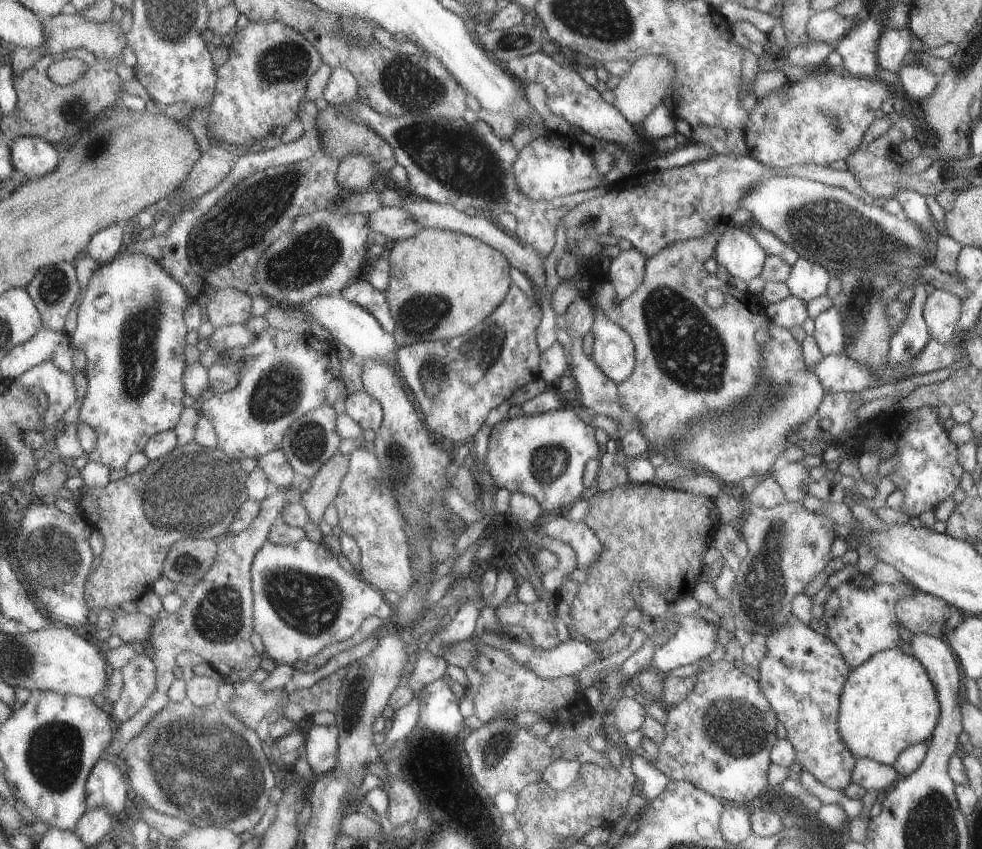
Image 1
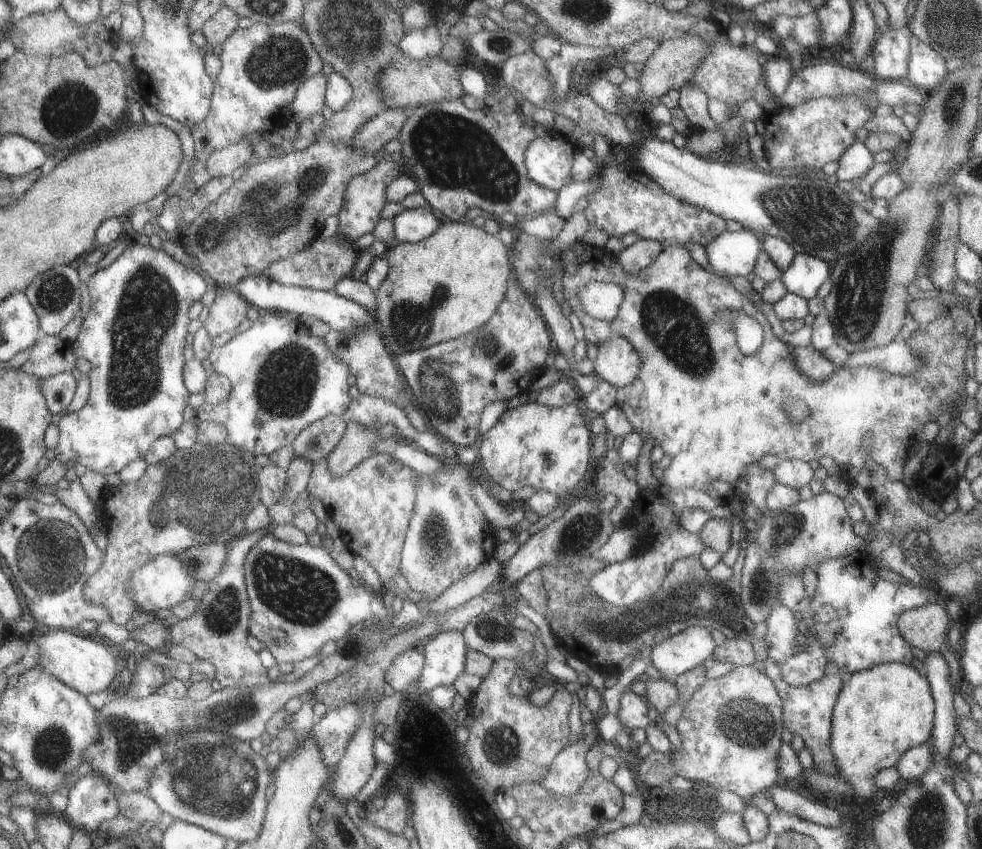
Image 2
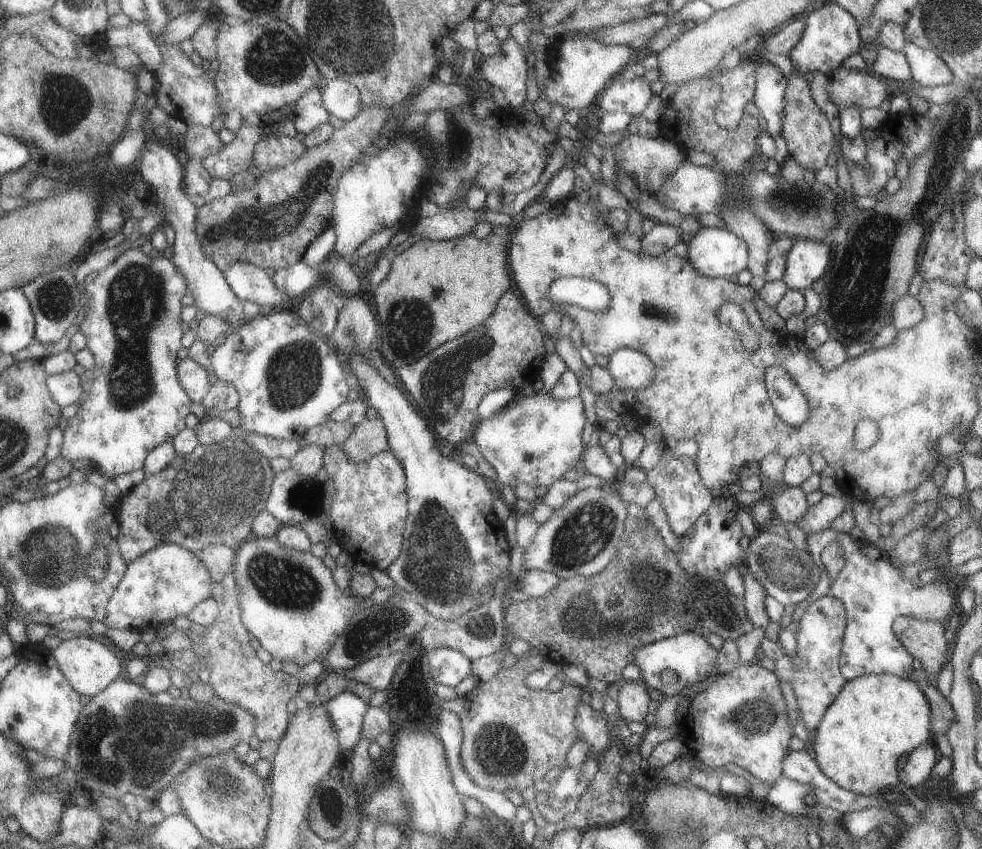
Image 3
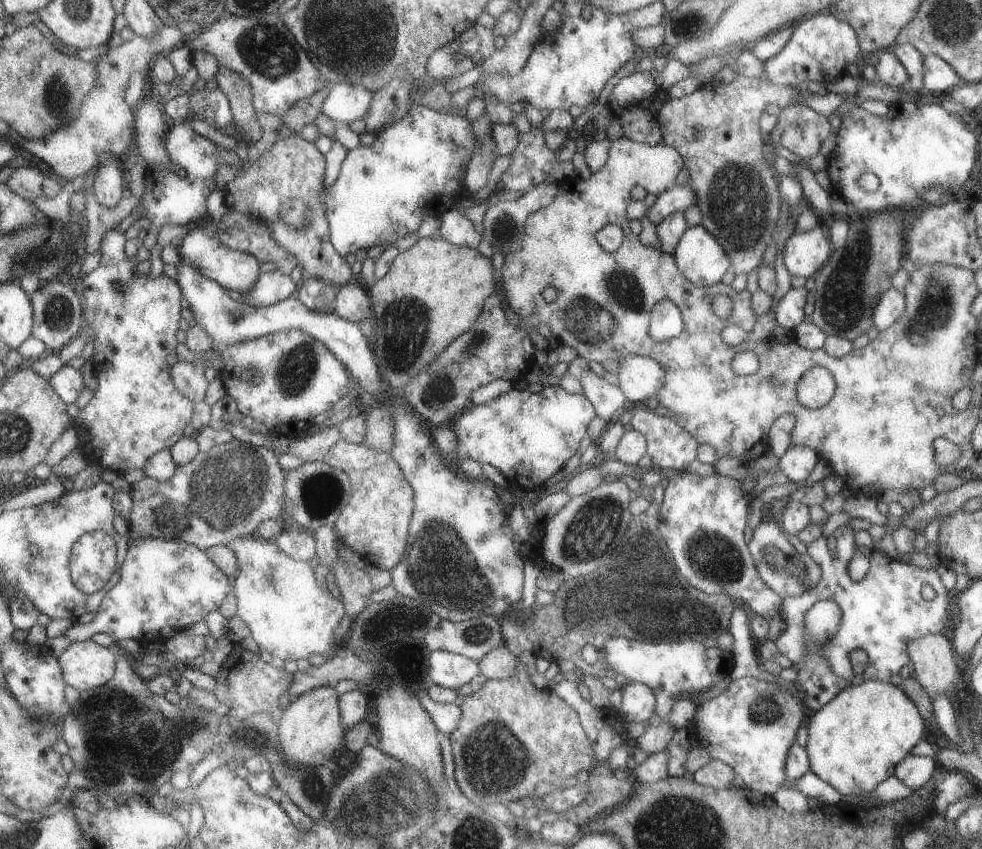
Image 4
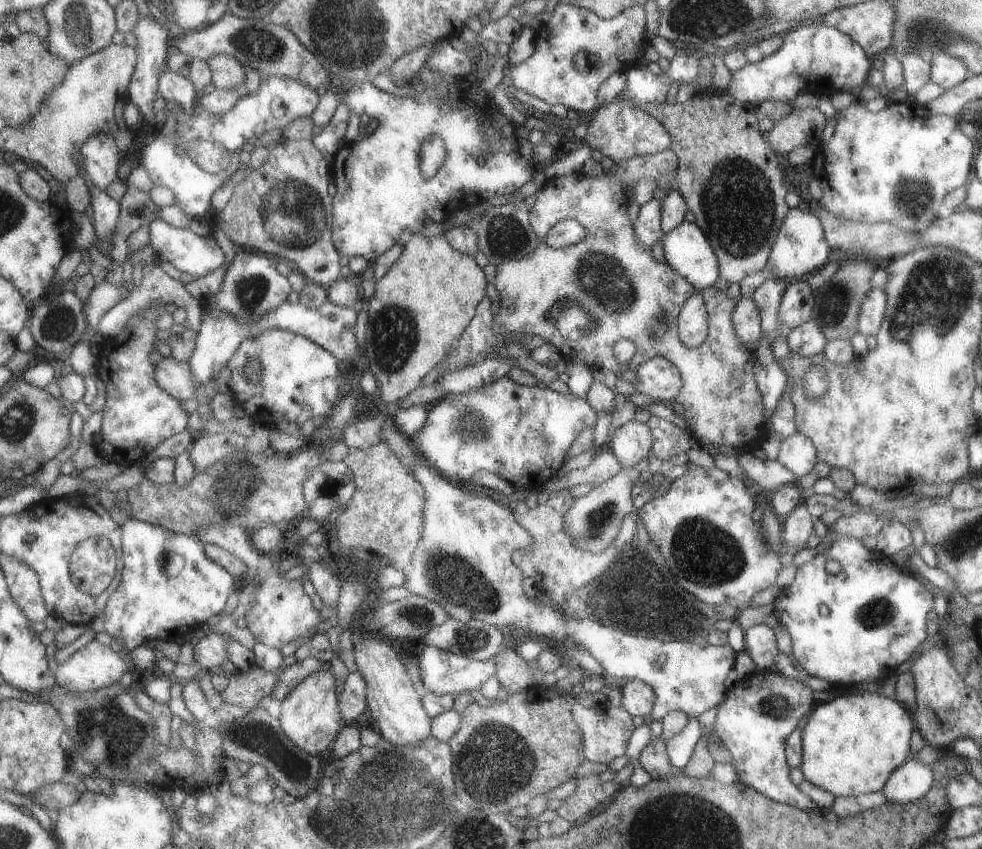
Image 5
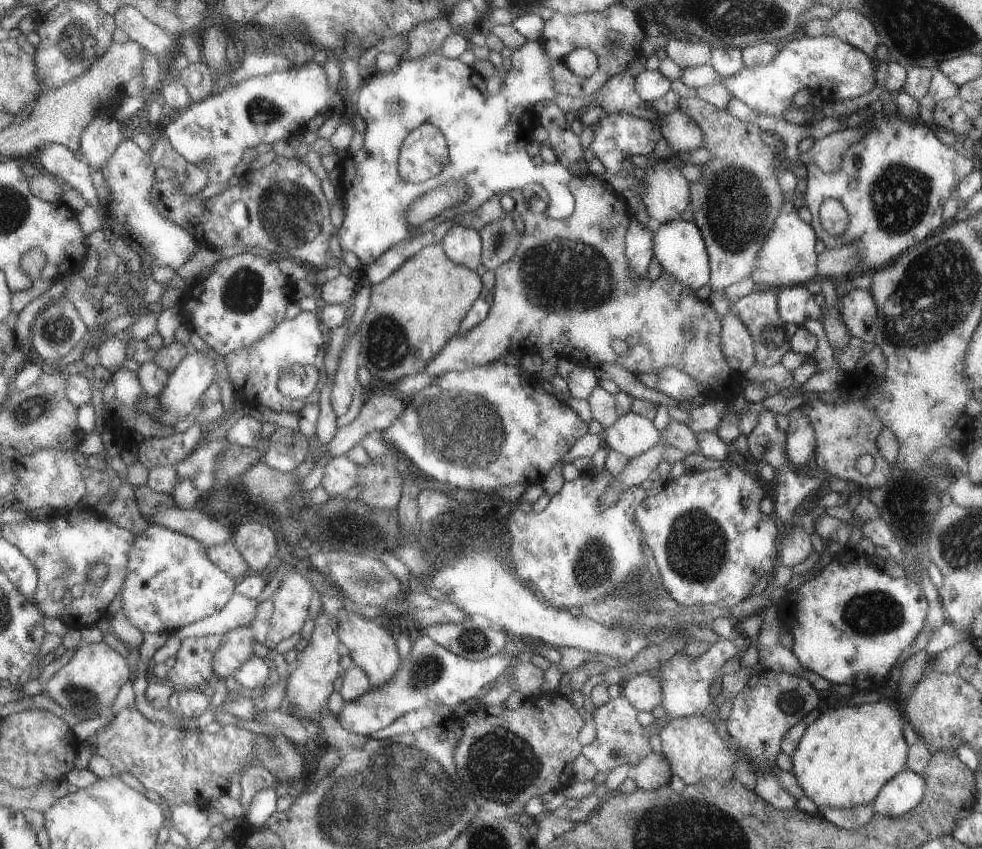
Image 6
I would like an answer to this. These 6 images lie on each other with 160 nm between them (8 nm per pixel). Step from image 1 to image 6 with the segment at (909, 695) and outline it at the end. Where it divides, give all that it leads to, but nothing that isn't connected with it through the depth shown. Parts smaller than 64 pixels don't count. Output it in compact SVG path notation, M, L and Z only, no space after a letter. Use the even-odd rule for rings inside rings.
M878 700L875 703L862 703L860 706L831 708L821 713L798 740L795 750L790 754L791 772L801 792L817 808L829 807L849 809L870 805L879 789L904 768L907 745L902 735L903 713L900 704Z

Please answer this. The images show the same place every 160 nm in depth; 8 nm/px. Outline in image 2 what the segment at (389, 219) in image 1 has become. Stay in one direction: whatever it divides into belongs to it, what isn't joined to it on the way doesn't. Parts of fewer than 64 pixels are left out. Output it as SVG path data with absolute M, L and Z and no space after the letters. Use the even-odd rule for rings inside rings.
M425 208L405 209L391 219L395 242L398 243L419 243L435 234L443 220Z

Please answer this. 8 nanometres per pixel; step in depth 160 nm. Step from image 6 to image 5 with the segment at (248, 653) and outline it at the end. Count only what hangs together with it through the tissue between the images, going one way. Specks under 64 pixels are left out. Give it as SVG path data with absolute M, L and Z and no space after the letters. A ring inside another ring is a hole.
M211 632L204 639L194 645L194 660L197 661L205 671L223 666L230 659L228 642L230 637L227 634Z

